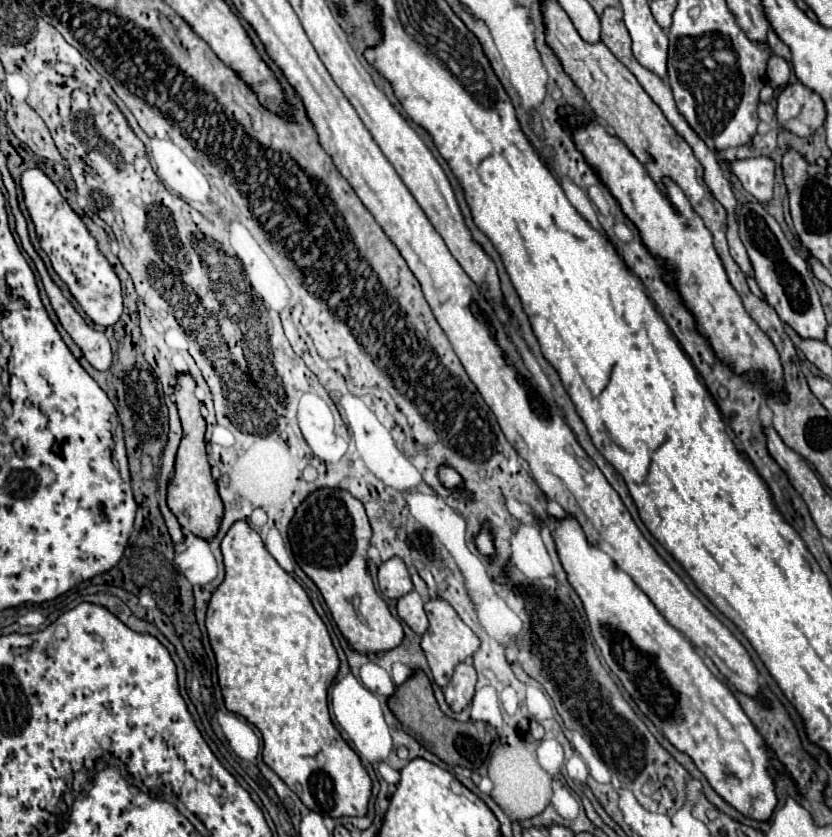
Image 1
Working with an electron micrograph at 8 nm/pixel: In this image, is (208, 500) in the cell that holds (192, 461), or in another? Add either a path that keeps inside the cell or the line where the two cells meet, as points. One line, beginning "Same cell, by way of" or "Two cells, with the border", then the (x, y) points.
Same cell, by way of (192, 481)

